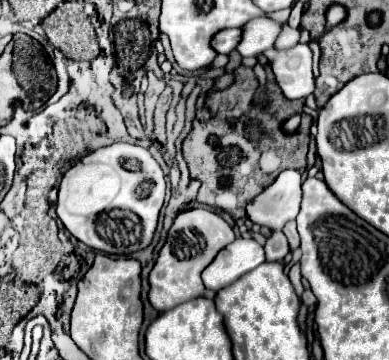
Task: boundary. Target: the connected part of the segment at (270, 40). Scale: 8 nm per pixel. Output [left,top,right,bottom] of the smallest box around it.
[236,16,282,56]

